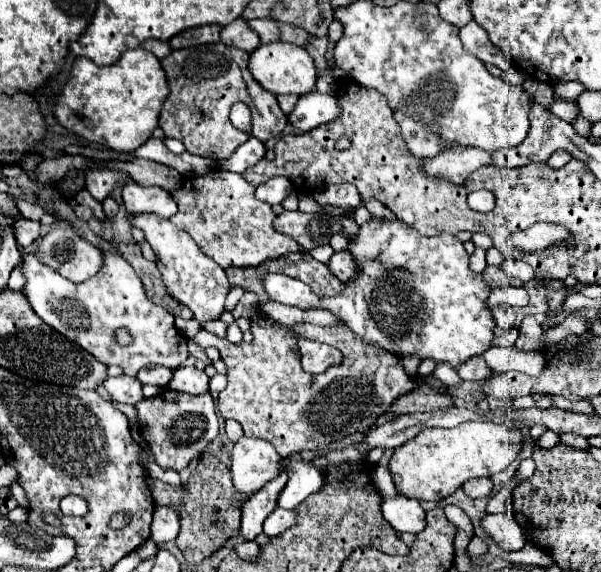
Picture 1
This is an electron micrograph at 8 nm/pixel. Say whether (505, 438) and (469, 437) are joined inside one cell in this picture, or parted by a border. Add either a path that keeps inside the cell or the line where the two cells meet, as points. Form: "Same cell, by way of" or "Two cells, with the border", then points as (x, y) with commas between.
Same cell, by way of (486, 436)

